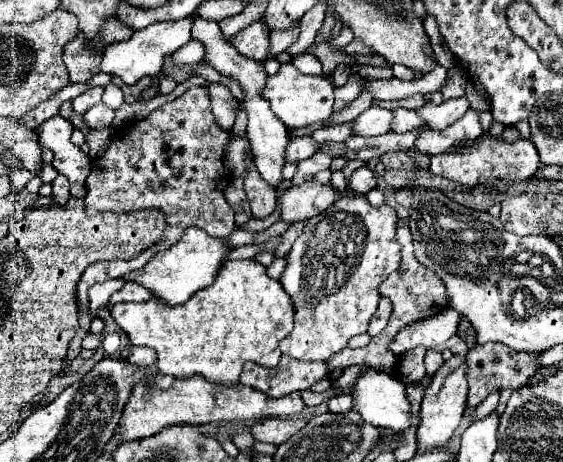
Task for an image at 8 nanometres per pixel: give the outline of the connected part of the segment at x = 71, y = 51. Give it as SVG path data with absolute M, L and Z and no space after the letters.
M78 33L78 37L64 47L64 63L68 67L72 83L86 83L98 71L100 57L92 55L84 47L84 37Z

